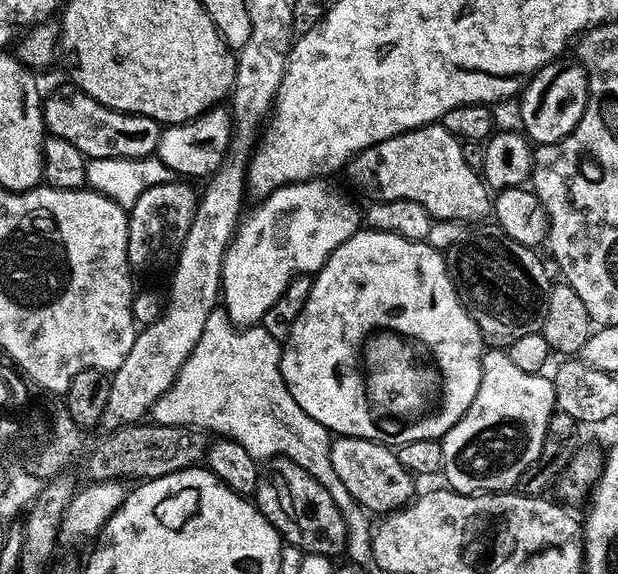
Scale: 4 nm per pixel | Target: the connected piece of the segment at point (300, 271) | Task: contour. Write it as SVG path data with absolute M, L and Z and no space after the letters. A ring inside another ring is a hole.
M317 178L284 185L262 198L258 206L241 219L225 250L224 265L221 268L223 309L234 326L258 324L275 300L283 295L291 279L316 274L325 265L327 258L360 230L363 221L360 208L346 202L338 187L331 182L328 178Z

